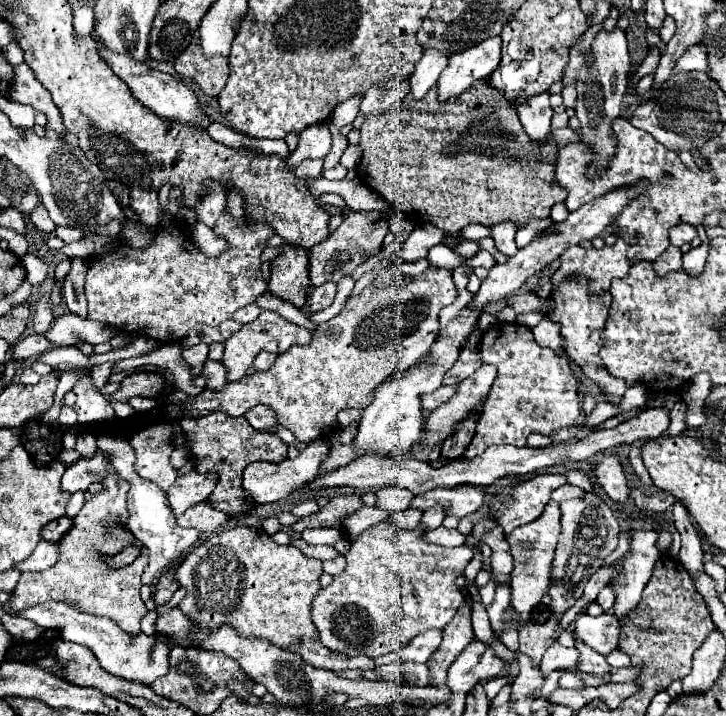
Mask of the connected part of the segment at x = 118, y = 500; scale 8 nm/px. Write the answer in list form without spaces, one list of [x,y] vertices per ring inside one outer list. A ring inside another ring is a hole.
[[[114,468],[108,470],[108,476],[102,480],[106,486],[104,492],[92,496],[74,518],[72,530],[60,540],[60,560],[56,566],[48,568],[46,572],[24,572],[16,590],[10,594],[10,606],[14,610],[32,608],[44,604],[48,600],[70,600],[82,612],[94,616],[108,616],[112,618],[122,630],[126,632],[140,632],[140,618],[148,612],[142,598],[140,598],[140,576],[146,568],[146,548],[142,546],[142,554],[130,564],[120,570],[110,570],[102,556],[118,554],[118,550],[126,546],[134,546],[134,536],[126,526],[126,492],[130,484],[118,476]]]

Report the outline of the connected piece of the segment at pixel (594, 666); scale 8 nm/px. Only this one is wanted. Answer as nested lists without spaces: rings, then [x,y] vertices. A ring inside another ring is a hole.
[[[574,634],[574,642],[576,642],[576,650],[580,652],[578,670],[586,672],[586,674],[594,674],[594,676],[606,676],[610,666],[606,664],[604,656],[598,654],[596,650],[592,650],[590,646],[586,646],[584,642],[580,642],[580,638],[576,634]]]

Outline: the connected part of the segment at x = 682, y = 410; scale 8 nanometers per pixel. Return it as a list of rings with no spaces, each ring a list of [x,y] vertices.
[[[678,402],[678,404],[674,404],[674,408],[670,410],[670,430],[668,430],[666,434],[662,434],[662,438],[668,438],[668,436],[678,436],[678,434],[682,434],[682,430],[686,428],[686,424],[684,424],[686,410],[688,410],[688,406],[686,406],[684,402]]]

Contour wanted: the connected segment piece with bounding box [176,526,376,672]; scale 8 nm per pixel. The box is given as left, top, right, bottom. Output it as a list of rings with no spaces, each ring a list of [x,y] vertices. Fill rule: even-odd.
[[[238,526],[202,542],[178,566],[176,578],[186,588],[186,598],[178,608],[196,622],[196,640],[204,640],[210,630],[222,624],[232,624],[242,636],[268,638],[282,648],[302,654],[304,662],[316,668],[334,672],[346,668],[374,670],[374,660],[366,654],[350,658],[320,644],[310,620],[312,600],[320,590],[320,574],[320,560],[308,558],[294,546],[278,546],[264,530]]]

